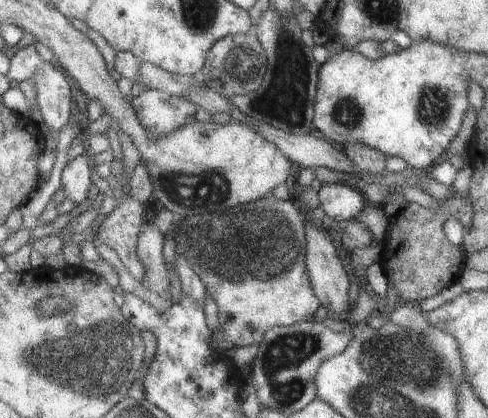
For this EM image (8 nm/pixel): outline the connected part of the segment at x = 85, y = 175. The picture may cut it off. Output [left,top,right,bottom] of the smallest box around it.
[59,152,90,208]

